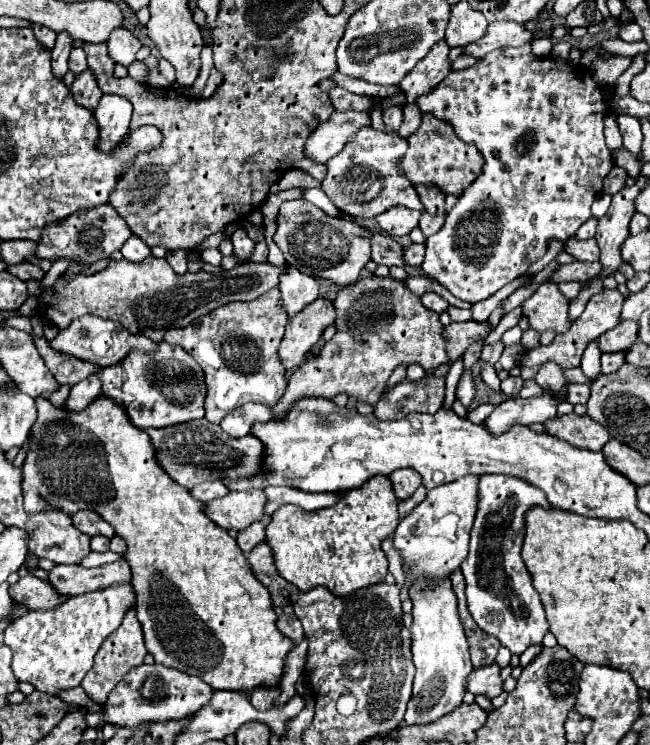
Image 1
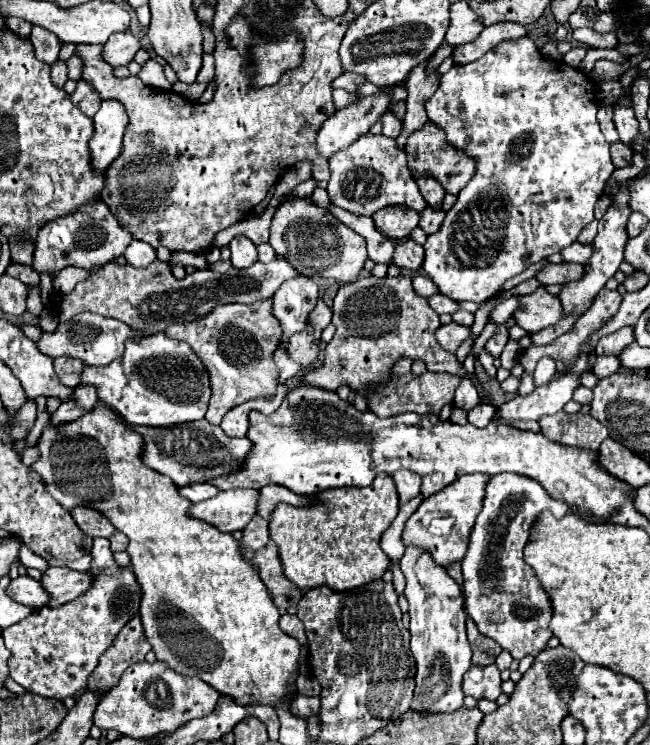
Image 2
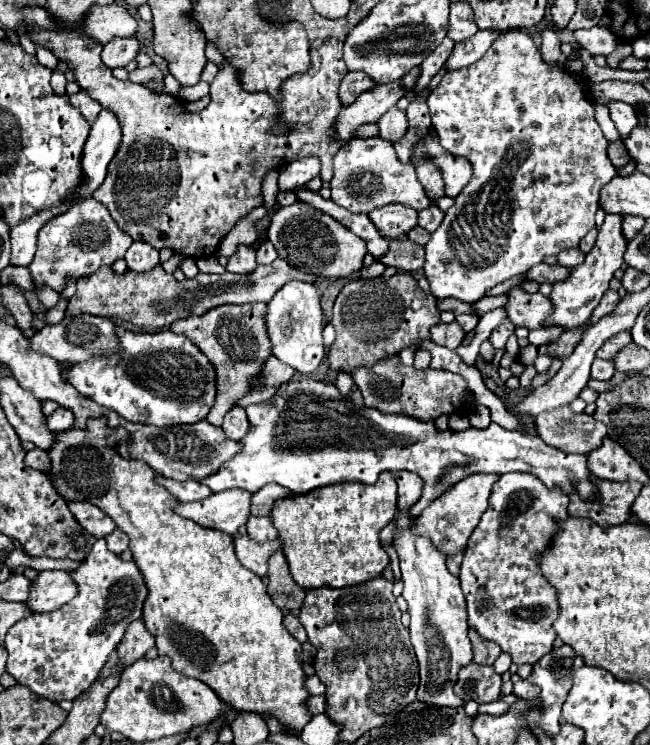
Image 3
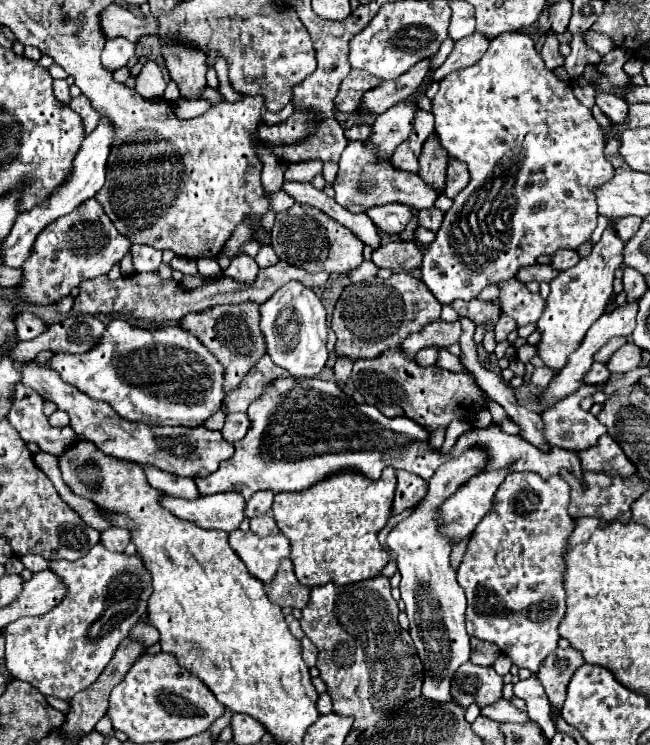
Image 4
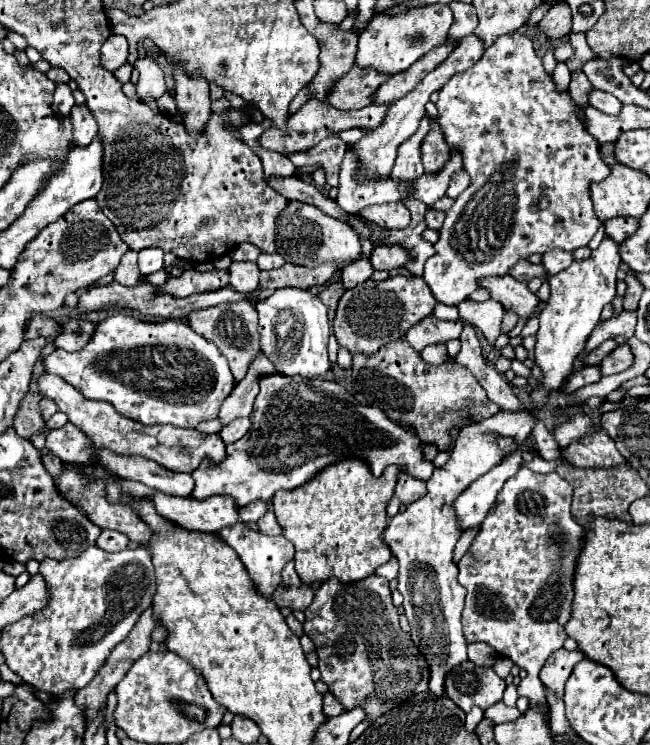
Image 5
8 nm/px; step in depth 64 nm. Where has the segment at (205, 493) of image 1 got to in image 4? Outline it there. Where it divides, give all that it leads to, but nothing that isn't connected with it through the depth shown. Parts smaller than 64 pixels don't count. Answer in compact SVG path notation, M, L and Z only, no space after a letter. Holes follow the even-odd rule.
M142 464L142 470L146 474L146 480L152 488L158 488L162 494L178 496L186 500L198 498L198 488L192 478L184 476L172 476L170 472L160 472L160 468L152 468L152 464Z

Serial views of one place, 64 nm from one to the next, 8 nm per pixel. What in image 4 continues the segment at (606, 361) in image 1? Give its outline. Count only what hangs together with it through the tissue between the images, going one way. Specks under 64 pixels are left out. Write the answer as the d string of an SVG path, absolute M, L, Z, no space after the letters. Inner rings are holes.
M594 362L592 368L584 374L586 384L604 384L608 378L610 378L610 372L608 372L606 364L600 364L600 362Z

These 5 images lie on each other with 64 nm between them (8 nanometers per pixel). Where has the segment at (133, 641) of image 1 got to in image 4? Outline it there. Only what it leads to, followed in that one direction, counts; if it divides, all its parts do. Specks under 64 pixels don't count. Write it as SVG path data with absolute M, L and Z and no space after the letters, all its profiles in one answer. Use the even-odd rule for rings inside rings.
M138 622L138 624L132 628L130 636L132 636L134 640L140 640L140 642L144 642L146 646L150 646L150 644L156 644L156 642L160 640L160 634L156 632L156 628L152 628L152 626L144 624L144 622Z

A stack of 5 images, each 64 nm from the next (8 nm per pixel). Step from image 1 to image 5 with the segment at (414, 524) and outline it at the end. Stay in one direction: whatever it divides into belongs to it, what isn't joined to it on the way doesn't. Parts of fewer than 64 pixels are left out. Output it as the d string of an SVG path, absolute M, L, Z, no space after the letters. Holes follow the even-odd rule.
M516 452L516 456L506 456L506 460L502 460L502 464L494 466L490 472L480 476L476 482L472 482L464 490L464 494L454 502L456 514L458 514L464 530L480 524L486 518L486 512L496 502L496 496L500 494L504 482L520 470L524 460L528 460L528 456L524 456L524 452Z

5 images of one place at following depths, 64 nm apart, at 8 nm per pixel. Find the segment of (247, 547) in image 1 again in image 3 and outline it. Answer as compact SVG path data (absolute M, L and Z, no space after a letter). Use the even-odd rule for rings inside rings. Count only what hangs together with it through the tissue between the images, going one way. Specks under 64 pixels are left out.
M250 516L248 518L248 536L256 542L266 542L266 540L274 540L278 536L274 524L270 518L258 518L258 516Z

